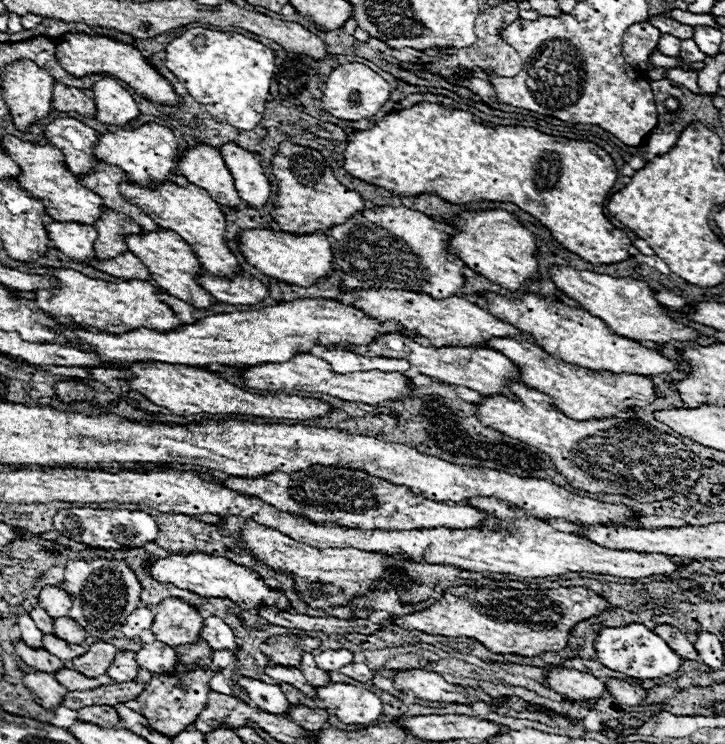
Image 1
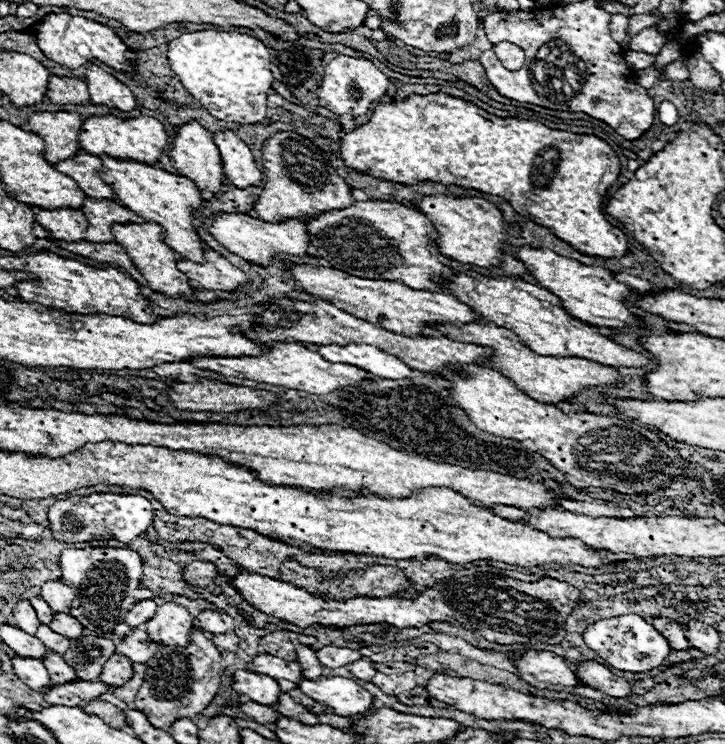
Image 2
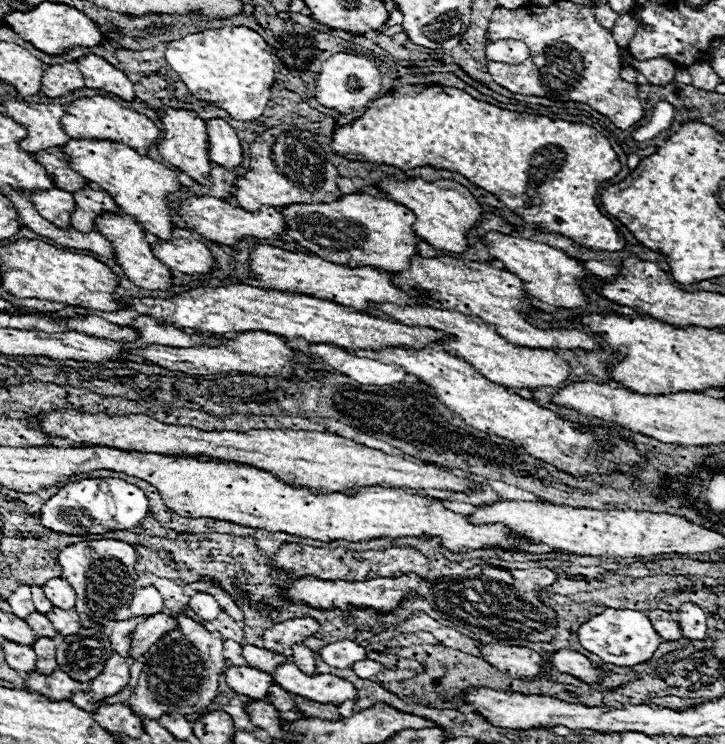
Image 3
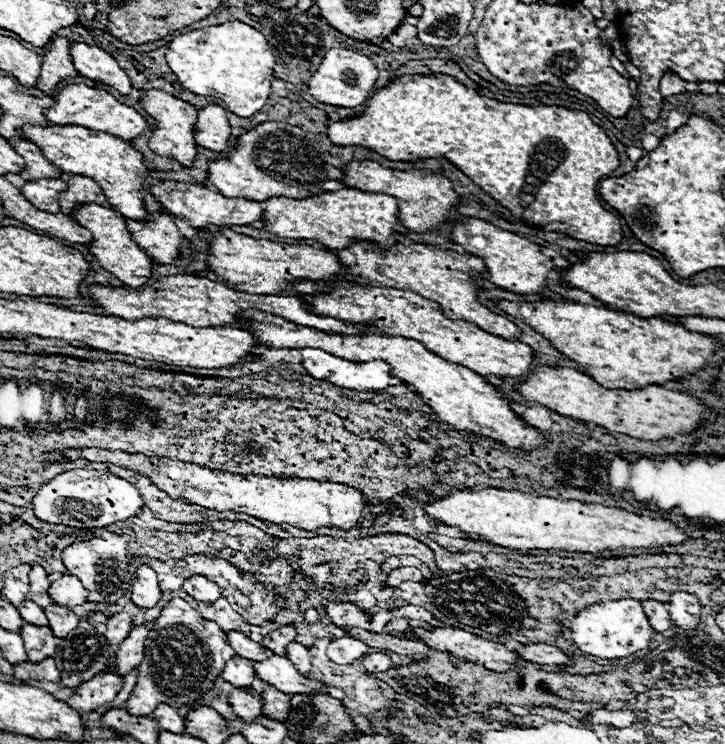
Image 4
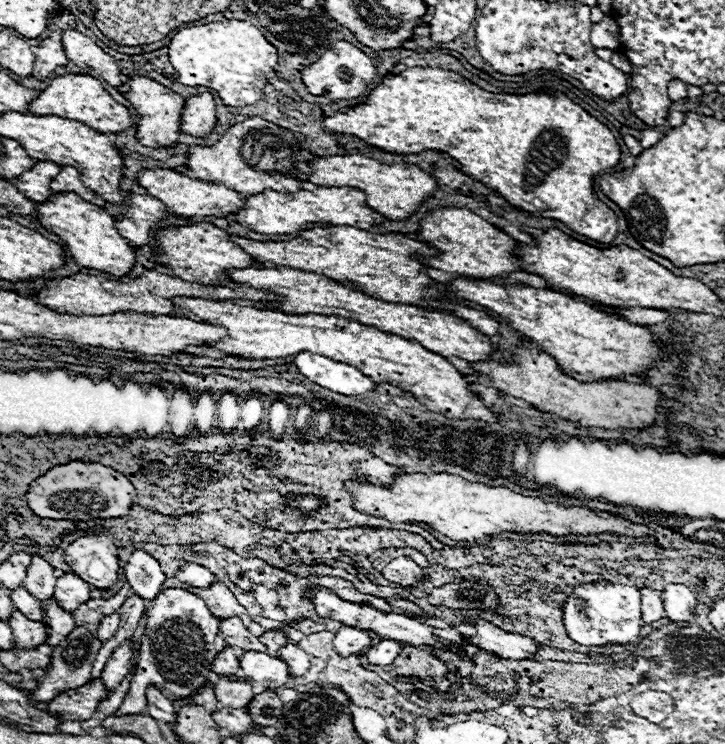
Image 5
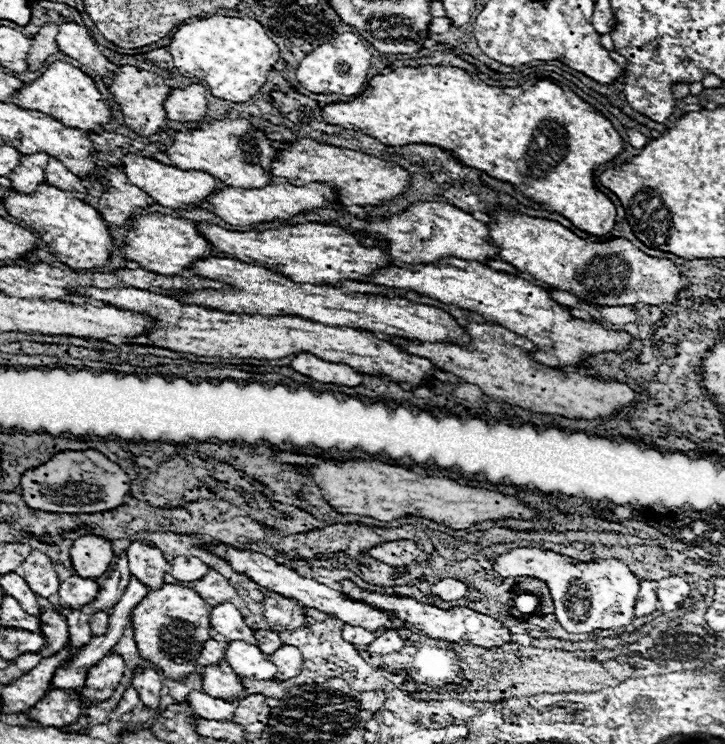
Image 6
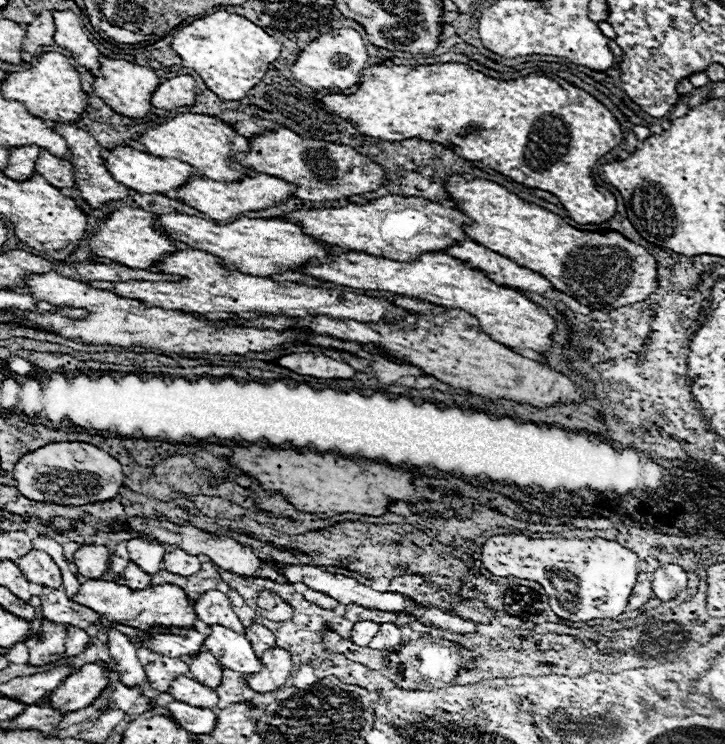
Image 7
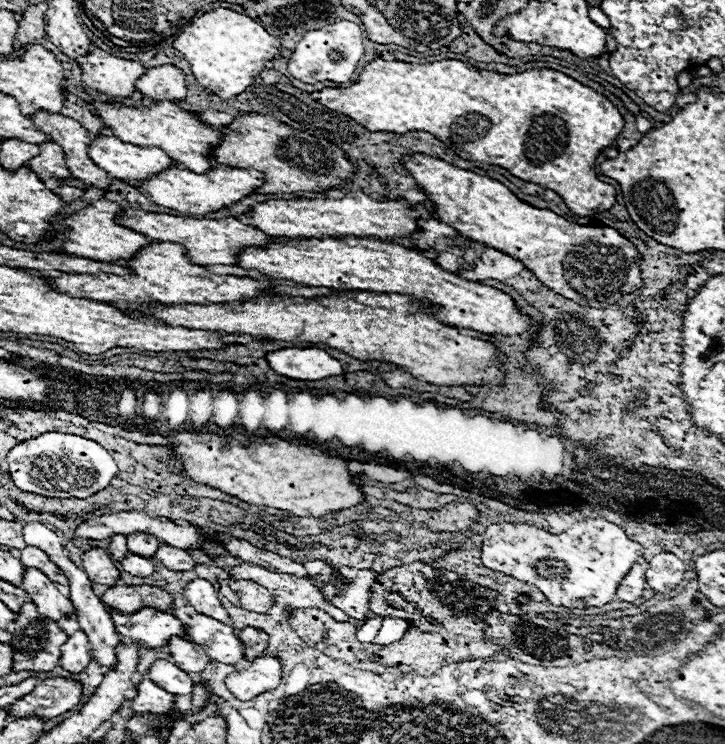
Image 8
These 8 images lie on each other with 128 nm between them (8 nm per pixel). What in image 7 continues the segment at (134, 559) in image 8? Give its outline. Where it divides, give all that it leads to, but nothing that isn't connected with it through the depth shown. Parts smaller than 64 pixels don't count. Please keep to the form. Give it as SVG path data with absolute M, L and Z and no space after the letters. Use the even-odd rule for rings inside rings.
M128 564L124 568L124 578L126 578L126 584L132 588L132 590L140 590L140 588L148 588L150 586L150 576L136 564Z

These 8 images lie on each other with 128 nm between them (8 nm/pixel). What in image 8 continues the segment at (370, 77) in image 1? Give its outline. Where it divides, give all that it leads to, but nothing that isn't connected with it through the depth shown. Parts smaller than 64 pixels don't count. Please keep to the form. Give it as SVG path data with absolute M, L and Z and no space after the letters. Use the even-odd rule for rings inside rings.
M338 20L320 30L310 30L302 36L302 40L292 50L292 56L288 58L288 72L304 84L316 84L322 80L354 82L356 66L364 54L362 40L364 40L362 28L350 20Z

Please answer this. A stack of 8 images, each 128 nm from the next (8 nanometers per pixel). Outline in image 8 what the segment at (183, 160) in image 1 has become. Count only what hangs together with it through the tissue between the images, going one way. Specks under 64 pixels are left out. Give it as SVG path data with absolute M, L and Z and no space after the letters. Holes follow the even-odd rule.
M92 48L92 52L76 58L76 62L82 70L82 82L88 88L114 98L128 98L136 90L136 76L144 72L144 66L140 62L116 58L100 48Z

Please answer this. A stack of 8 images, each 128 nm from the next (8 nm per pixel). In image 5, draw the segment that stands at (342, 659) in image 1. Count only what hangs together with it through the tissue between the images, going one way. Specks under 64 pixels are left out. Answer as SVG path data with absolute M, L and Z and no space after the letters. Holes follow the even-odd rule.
M342 626L338 632L336 632L336 638L334 638L334 644L336 644L336 650L342 652L342 656L348 656L352 652L362 652L362 650L368 650L372 646L372 638L364 632L364 630L358 630L358 628L350 628L350 626Z

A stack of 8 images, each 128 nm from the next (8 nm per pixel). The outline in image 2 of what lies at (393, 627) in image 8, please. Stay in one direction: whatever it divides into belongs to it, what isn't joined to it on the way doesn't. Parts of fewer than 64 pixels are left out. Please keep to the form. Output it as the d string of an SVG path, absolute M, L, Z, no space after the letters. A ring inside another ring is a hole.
M358 660L356 664L348 664L346 666L348 672L352 672L356 678L364 680L364 682L372 682L376 670L374 670L374 664L370 660Z

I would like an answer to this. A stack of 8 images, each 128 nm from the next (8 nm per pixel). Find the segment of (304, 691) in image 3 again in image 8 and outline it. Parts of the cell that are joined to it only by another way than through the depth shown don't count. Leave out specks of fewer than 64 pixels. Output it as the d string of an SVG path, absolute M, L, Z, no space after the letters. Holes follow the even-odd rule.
M192 614L190 624L186 624L186 638L200 644L204 652L224 664L240 666L244 664L244 654L242 654L242 644L238 640L238 634L234 636L232 626L212 620L210 616L204 614Z

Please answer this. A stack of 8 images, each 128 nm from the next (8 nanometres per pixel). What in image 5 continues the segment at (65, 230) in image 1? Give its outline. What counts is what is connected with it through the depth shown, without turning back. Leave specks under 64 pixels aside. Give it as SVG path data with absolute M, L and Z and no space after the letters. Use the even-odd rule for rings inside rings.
M36 160L34 168L24 172L22 176L14 178L12 184L16 184L16 188L20 188L20 192L24 192L24 196L28 196L36 202L44 202L44 200L48 200L50 182L52 182L52 176L56 176L56 172L60 172L60 166L54 164L52 160Z

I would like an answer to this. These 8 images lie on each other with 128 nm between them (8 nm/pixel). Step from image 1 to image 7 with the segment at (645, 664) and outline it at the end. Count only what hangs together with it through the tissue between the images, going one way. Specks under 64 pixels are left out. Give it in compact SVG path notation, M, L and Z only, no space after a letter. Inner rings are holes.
M496 534L490 536L482 546L482 566L500 578L526 578L538 582L548 598L552 612L570 622L594 620L594 618L616 618L626 610L628 596L632 594L638 576L636 552L622 544L606 538L528 538L524 534Z

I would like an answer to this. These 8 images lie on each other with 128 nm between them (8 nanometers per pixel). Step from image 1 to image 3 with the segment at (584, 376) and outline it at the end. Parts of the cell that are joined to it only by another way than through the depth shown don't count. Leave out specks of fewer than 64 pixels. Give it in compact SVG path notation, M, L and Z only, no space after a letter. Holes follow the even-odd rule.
M372 304L382 314L400 320L404 324L416 324L416 326L428 326L434 330L442 330L448 334L448 342L444 342L444 350L452 356L460 356L462 360L468 360L484 378L502 384L502 386L514 386L514 388L538 388L538 386L564 386L568 380L568 364L556 356L552 350L542 348L524 348L510 344L502 336L494 332L492 326L484 326L476 316L468 316L462 312L450 312L440 310L434 306L398 306L398 304Z

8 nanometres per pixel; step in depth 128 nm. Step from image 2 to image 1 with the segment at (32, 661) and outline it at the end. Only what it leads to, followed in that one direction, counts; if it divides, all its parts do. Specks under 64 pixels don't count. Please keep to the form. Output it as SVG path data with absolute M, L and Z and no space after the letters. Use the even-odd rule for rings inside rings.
M36 670L28 672L28 674L24 674L24 684L28 686L28 690L32 690L38 696L38 700L40 700L38 704L46 710L50 710L52 706L58 706L60 700L64 698L64 692L68 692L48 672L36 672Z

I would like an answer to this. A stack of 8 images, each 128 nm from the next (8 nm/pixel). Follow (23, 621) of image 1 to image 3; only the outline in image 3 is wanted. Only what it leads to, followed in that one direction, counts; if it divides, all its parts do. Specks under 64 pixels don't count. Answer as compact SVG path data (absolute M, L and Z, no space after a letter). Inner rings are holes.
M22 584L20 588L16 588L10 596L8 596L8 604L12 608L12 614L20 616L22 620L26 620L28 612L34 612L34 604L32 604L32 592L28 584Z

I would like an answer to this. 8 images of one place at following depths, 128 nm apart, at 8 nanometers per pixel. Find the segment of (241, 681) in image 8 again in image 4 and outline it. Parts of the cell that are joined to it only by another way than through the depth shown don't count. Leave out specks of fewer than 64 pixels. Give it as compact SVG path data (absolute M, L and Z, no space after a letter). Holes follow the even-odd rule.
M292 642L286 646L286 658L292 660L292 664L296 666L296 670L300 674L308 674L310 672L310 654L308 654L308 648L298 644L298 642Z

